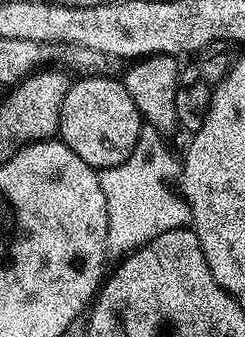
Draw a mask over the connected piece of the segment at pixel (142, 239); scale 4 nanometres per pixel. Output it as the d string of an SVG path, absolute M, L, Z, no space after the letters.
M144 124L137 139L137 147L133 147L133 155L125 159L125 163L117 163L117 167L98 170L101 191L105 191L105 207L107 208L107 252L108 254L126 255L149 244L157 235L165 235L165 231L182 229L191 225L191 208L177 192L176 186L167 182L167 177L178 178L181 172L181 161L171 154L162 132L152 125Z

